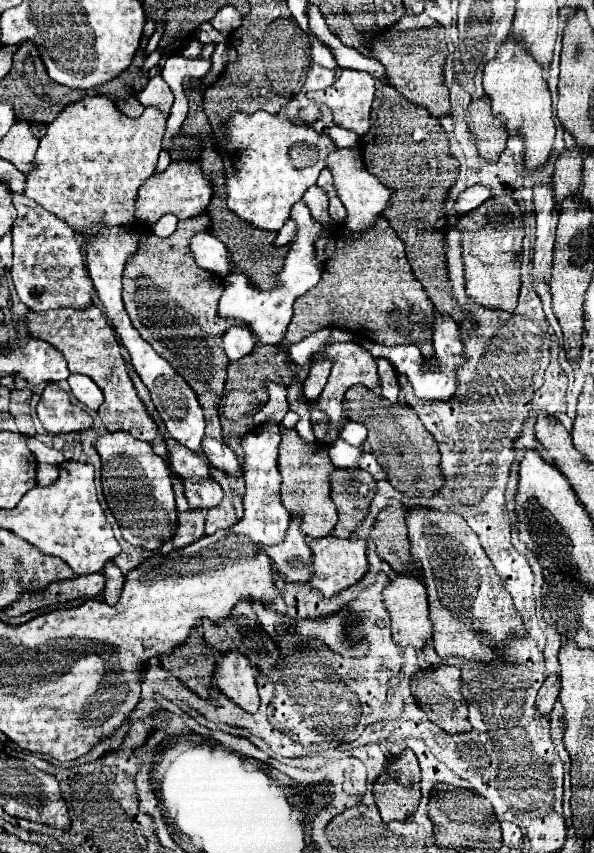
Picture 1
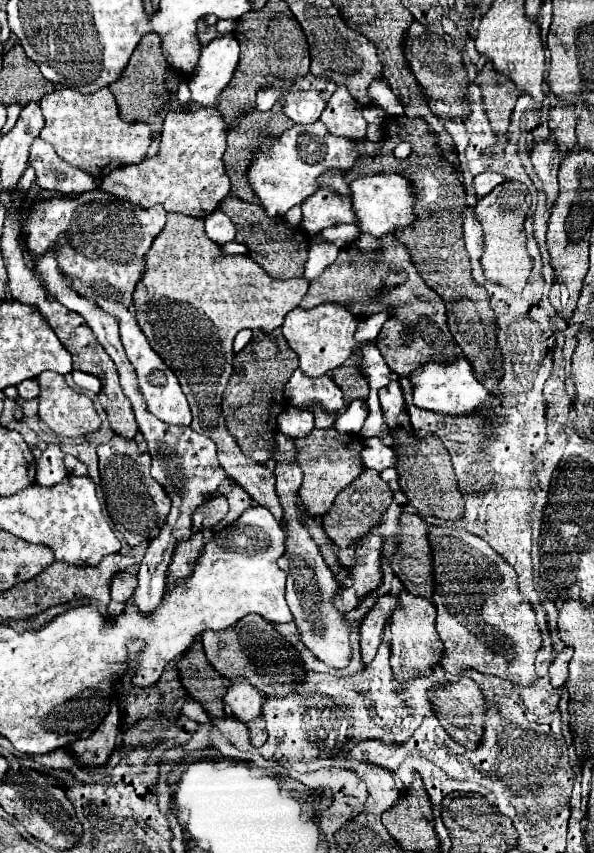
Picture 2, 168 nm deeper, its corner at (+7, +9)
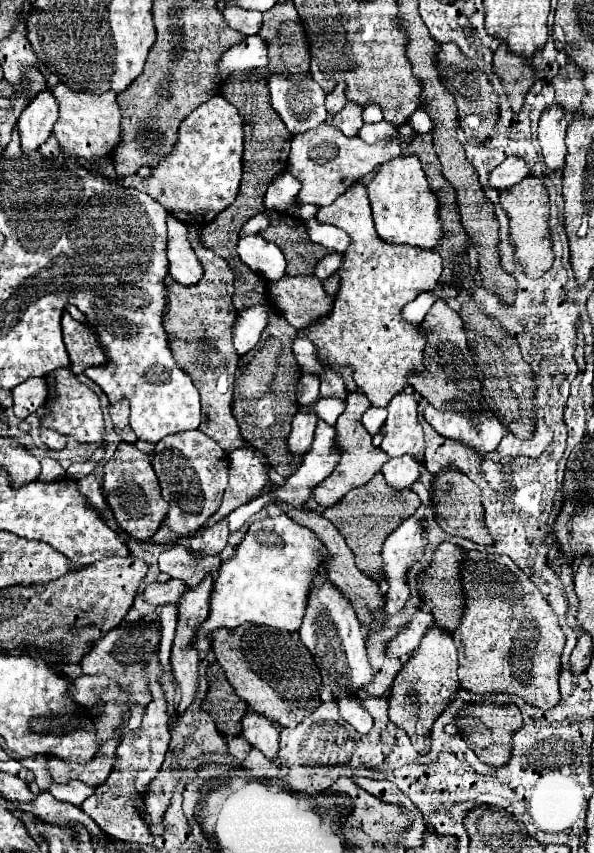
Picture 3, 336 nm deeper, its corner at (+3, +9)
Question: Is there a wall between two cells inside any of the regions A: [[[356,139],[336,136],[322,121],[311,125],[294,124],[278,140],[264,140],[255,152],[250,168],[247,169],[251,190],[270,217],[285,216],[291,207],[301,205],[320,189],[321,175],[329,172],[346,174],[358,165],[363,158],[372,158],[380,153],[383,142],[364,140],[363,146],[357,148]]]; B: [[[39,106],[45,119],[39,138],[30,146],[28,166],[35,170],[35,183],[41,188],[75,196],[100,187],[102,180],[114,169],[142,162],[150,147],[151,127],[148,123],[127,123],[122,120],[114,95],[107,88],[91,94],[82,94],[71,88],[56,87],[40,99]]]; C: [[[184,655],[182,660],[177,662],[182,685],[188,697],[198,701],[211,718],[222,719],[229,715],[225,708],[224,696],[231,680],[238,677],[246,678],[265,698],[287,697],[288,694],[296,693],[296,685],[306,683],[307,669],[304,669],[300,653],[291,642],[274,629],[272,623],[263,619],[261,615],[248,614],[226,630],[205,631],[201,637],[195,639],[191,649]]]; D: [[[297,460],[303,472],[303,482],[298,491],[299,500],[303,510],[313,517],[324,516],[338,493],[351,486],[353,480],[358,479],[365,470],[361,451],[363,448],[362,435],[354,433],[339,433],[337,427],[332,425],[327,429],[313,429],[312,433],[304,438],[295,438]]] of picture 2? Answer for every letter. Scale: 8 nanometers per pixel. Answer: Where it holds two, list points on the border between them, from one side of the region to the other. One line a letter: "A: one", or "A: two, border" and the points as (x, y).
A: one
B: two, border (39, 138), (45, 140), (63, 160), (94, 177), (102, 178)
C: two, border (200, 637), (207, 660), (223, 677), (227, 677), (230, 680)
D: one

